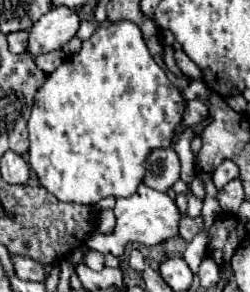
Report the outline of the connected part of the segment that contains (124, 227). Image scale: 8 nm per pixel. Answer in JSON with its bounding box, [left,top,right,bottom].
[85,185,181,266]

